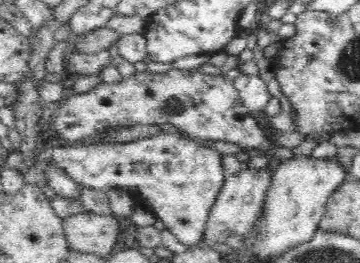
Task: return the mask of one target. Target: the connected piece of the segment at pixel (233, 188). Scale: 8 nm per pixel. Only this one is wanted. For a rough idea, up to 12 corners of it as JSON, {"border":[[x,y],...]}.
{"border":[[272,169],[227,177],[203,242],[224,246],[246,235],[262,206]]}

